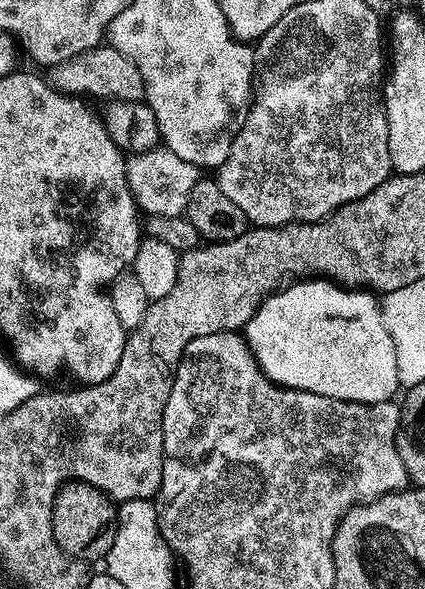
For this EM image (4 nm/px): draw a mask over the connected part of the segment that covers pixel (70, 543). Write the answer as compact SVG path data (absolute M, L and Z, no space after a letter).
M70 482L57 491L53 503L55 542L69 556L86 562L100 561L109 553L115 527L115 504L97 488Z

